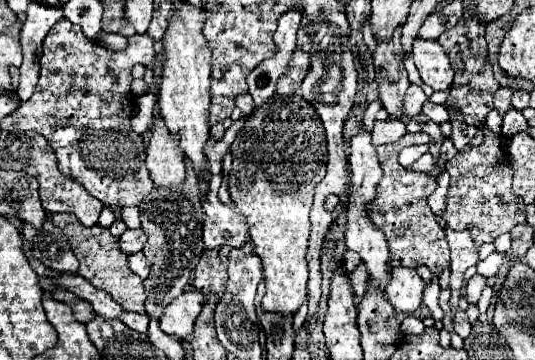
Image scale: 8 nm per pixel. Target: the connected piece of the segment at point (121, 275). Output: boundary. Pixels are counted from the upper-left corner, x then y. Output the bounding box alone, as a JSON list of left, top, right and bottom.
[51,213,145,313]

